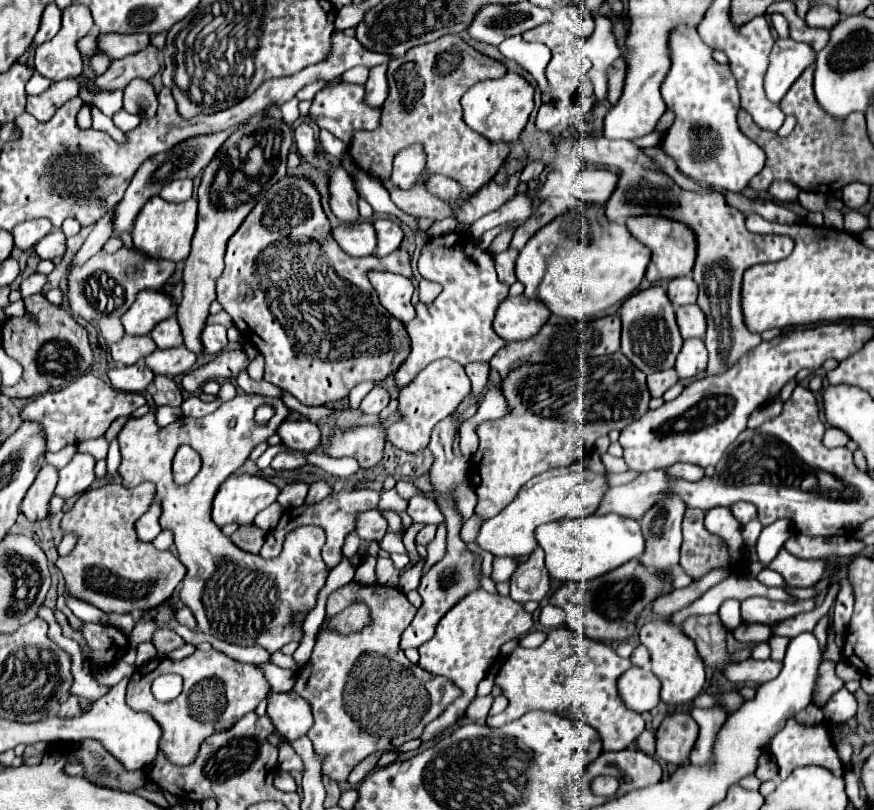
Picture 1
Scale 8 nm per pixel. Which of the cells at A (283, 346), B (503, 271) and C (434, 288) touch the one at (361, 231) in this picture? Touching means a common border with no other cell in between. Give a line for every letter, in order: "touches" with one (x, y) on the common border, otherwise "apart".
A: touches (344, 250)
B: apart
C: apart

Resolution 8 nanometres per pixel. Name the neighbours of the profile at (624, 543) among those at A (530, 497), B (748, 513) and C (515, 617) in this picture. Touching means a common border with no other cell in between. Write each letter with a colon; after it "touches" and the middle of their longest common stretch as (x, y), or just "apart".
A: touches (557, 520)
B: apart
C: apart

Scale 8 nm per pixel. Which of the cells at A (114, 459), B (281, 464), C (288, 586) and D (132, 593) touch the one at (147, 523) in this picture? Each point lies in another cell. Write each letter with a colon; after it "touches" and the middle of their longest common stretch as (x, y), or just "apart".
A: apart
B: apart
C: touches (159, 515)
D: touches (135, 527)

